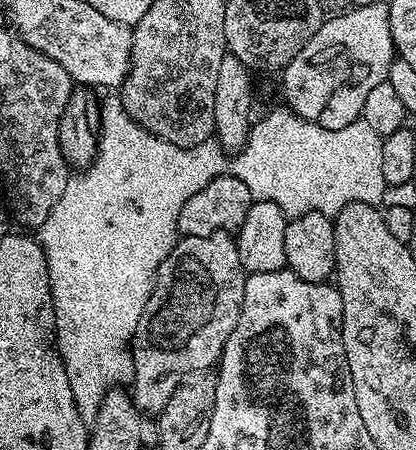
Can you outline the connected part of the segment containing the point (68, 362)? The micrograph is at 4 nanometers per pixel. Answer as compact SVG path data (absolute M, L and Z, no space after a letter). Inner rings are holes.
M109 95L106 97L109 98L104 98L101 101L101 136L97 138L96 159L84 171L78 172L81 173L78 177L77 174L70 176L67 187L63 191L63 196L59 198L59 203L55 203L55 211L51 211L51 215L47 215L47 219L41 224L39 230L39 240L47 259L47 271L49 272L51 295L53 296L53 310L57 324L57 350L63 359L63 367L67 371L67 383L71 383L71 395L75 395L75 407L86 423L91 423L97 418L99 407L111 390L124 386L133 380L133 336L135 335L135 327L139 327L139 315L143 315L143 307L147 307L147 299L151 295L151 287L155 275L159 271L159 263L163 263L163 259L167 259L167 255L179 240L177 232L179 211L183 211L183 203L187 203L187 199L191 199L191 195L203 191L203 187L207 187L207 183L211 183L216 177L228 174L230 177L243 179L243 183L247 183L247 191L251 191L254 201L275 203L285 212L286 218L292 219L316 209L323 215L336 218L337 213L343 211L343 207L347 207L352 201L380 206L386 200L384 197L385 192L387 192L387 186L383 179L382 138L363 119L355 123L347 123L347 127L324 129L313 121L303 119L288 108L273 109L270 111L269 117L263 118L262 121L254 120L252 122L249 137L245 140L245 146L236 150L230 156L233 158L228 161L225 158L228 157L226 150L222 149L216 139L204 141L191 149L184 149L175 143L167 143L167 139L156 137L154 133L147 131L139 123L135 123L135 119L131 119L131 115L127 115L120 96Z

